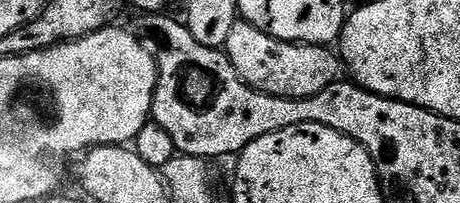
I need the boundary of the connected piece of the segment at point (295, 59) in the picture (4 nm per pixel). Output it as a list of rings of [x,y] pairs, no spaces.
[[[239,19],[227,35],[223,52],[231,59],[235,71],[258,93],[299,99],[310,97],[323,87],[335,83],[342,76],[343,62],[332,48],[323,45],[296,45],[294,41],[280,41],[259,31],[250,21]]]

